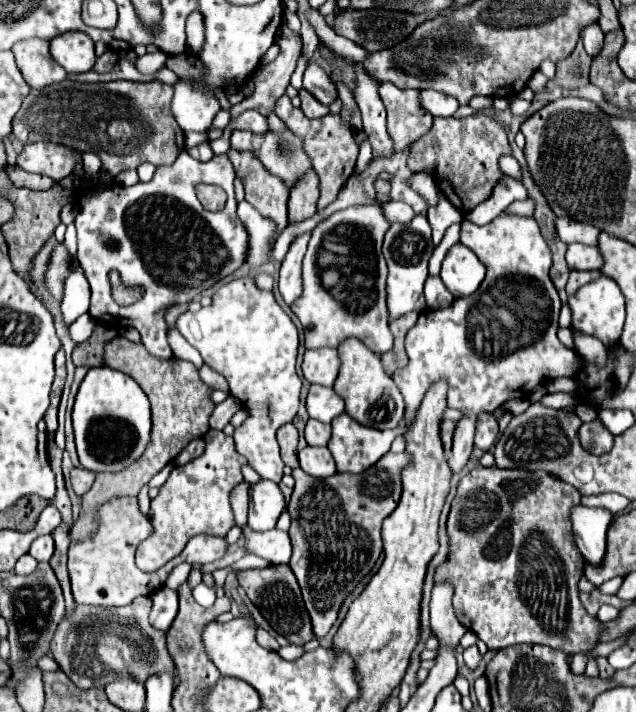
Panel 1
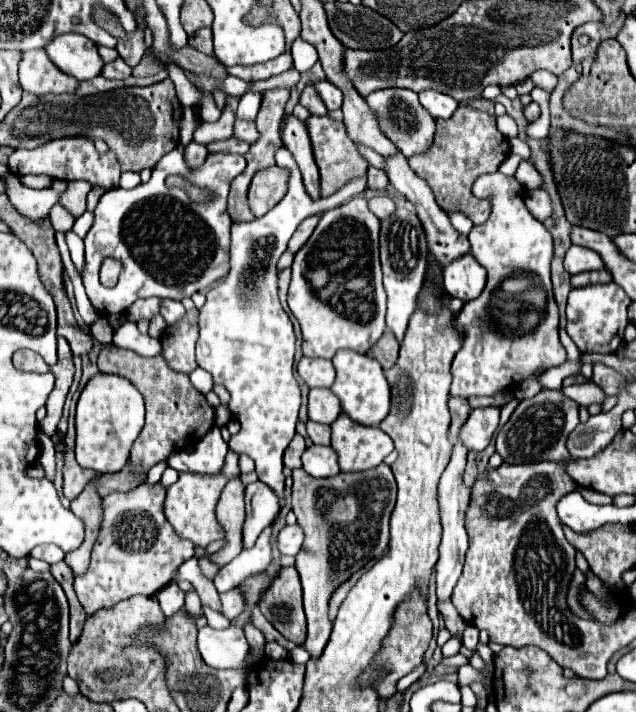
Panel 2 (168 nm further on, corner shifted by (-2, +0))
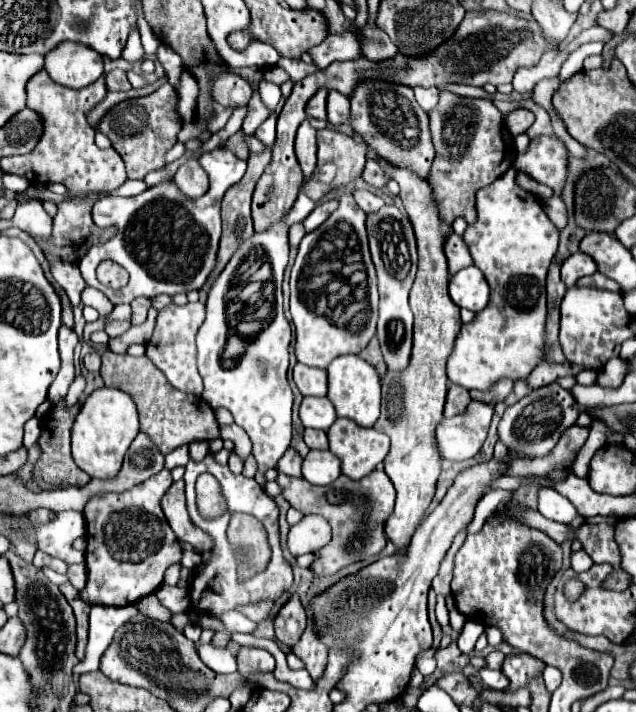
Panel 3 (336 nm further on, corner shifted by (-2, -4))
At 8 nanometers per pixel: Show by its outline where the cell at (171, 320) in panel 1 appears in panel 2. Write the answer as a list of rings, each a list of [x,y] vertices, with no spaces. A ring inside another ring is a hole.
[[[148,298],[148,300],[138,300],[134,306],[128,308],[128,318],[138,322],[142,318],[146,320],[152,320],[156,314],[160,314],[160,298]]]

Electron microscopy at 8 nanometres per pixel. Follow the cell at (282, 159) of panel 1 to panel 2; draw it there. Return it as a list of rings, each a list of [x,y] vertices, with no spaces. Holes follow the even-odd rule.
[[[236,120],[234,122],[234,138],[246,142],[246,144],[254,144],[254,140],[258,140],[258,130],[254,122],[244,122],[244,120]]]

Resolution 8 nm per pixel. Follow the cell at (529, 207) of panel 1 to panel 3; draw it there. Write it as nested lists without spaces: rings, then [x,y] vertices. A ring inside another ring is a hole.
[[[552,196],[550,200],[544,200],[544,210],[560,230],[568,224],[568,212],[566,212],[566,204],[562,198]]]

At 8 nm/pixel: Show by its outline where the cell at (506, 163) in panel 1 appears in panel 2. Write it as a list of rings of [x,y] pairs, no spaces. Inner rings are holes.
[[[522,160],[522,162],[520,162],[520,166],[518,166],[514,178],[516,178],[524,188],[528,188],[528,190],[530,190],[530,188],[540,188],[540,186],[542,186],[540,174],[536,172],[536,168],[534,168],[528,160]]]

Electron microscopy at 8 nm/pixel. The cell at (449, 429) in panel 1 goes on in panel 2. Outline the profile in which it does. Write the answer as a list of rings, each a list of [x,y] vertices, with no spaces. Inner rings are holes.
[[[450,398],[448,406],[450,406],[450,414],[452,414],[450,436],[452,436],[452,438],[456,438],[456,436],[460,434],[460,428],[466,424],[464,420],[468,418],[468,414],[470,414],[470,410],[472,410],[472,408],[470,408],[468,400],[464,400],[464,398]]]

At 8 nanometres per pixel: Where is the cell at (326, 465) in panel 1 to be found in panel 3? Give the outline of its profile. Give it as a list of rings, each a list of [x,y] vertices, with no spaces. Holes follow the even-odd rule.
[[[310,450],[302,462],[302,476],[316,486],[328,486],[340,476],[340,460],[330,450]]]

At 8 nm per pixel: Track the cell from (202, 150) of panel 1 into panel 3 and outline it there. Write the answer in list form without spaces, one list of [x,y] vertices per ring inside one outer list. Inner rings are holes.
[[[188,160],[184,166],[180,166],[178,172],[174,174],[174,184],[188,198],[198,198],[208,188],[206,172],[202,172],[202,166],[198,164],[198,160]]]

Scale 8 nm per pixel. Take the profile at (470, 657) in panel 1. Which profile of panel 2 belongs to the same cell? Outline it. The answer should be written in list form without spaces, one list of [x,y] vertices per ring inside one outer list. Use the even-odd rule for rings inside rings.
[[[468,626],[466,630],[464,630],[464,638],[462,638],[462,642],[464,642],[464,646],[468,648],[468,650],[476,650],[476,646],[478,646],[478,628],[476,626]]]

